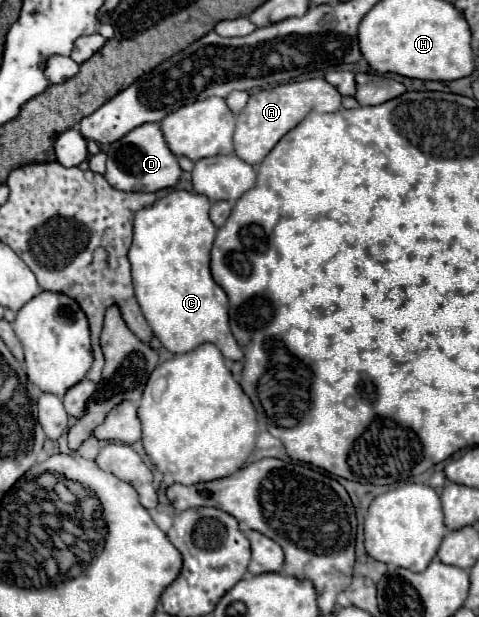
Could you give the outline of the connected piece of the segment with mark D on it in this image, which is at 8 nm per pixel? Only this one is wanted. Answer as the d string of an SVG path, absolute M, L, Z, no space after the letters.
M149 122L133 128L129 134L125 134L121 140L113 142L107 150L107 172L105 180L115 190L125 192L157 192L163 188L173 188L181 176L181 168L177 162L177 156L169 150L161 124Z

